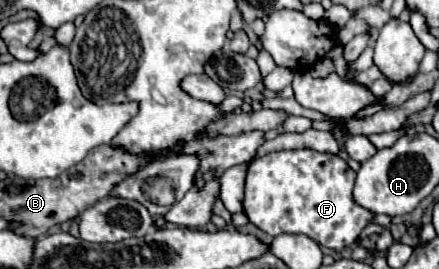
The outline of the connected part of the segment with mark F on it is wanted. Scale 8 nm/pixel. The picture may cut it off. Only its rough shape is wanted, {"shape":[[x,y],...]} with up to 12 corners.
{"shape":[[270,153],[248,167],[244,213],[272,237],[340,251],[372,213],[332,153]]}

